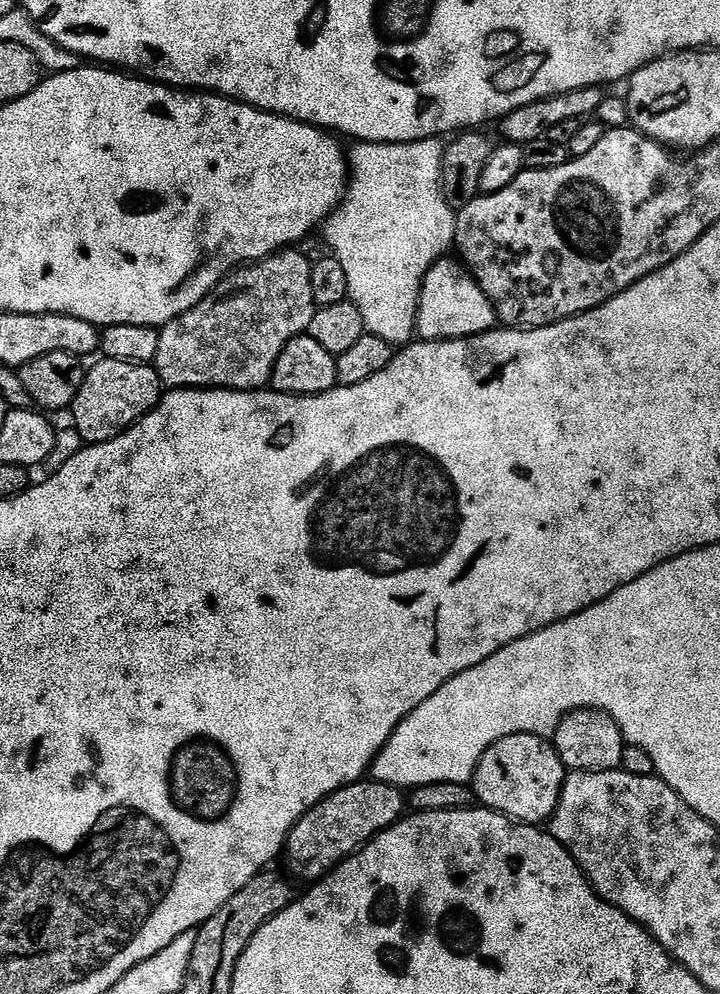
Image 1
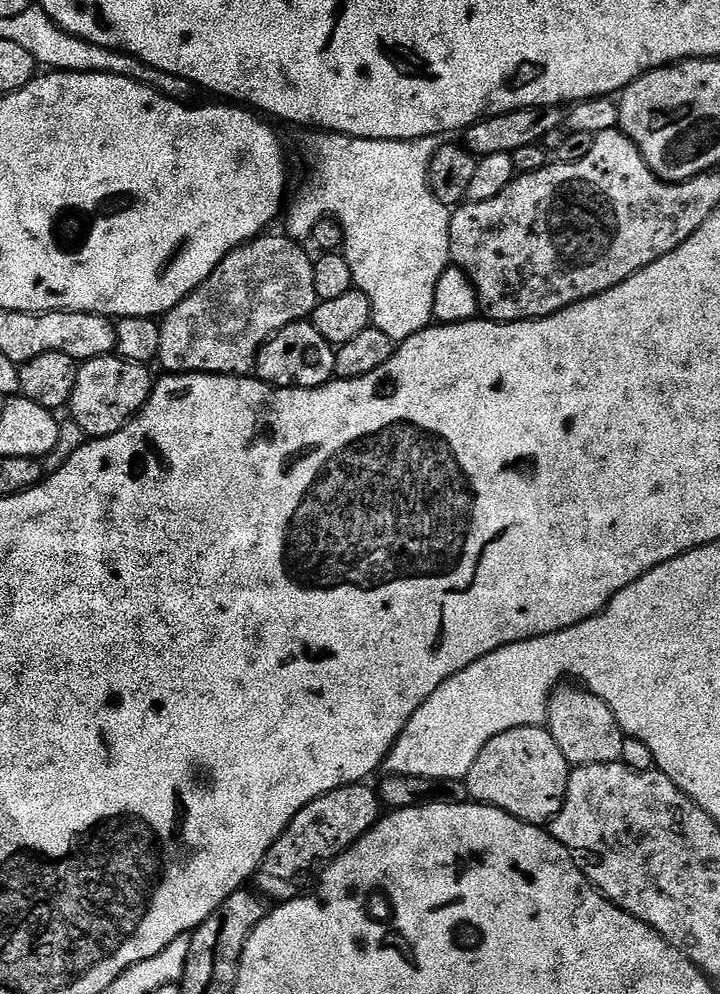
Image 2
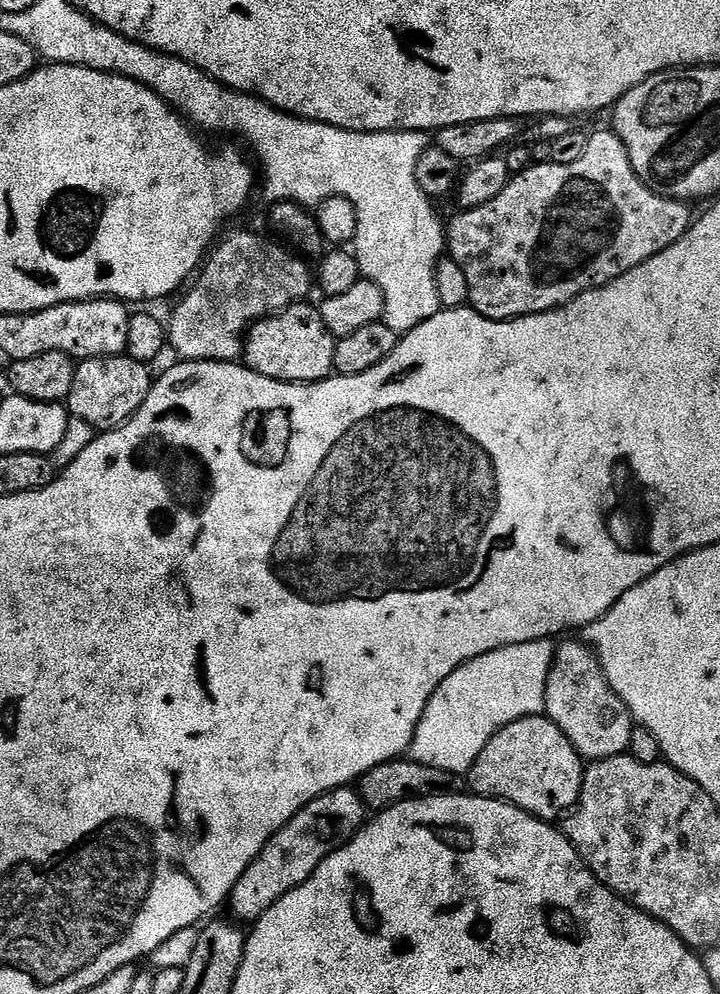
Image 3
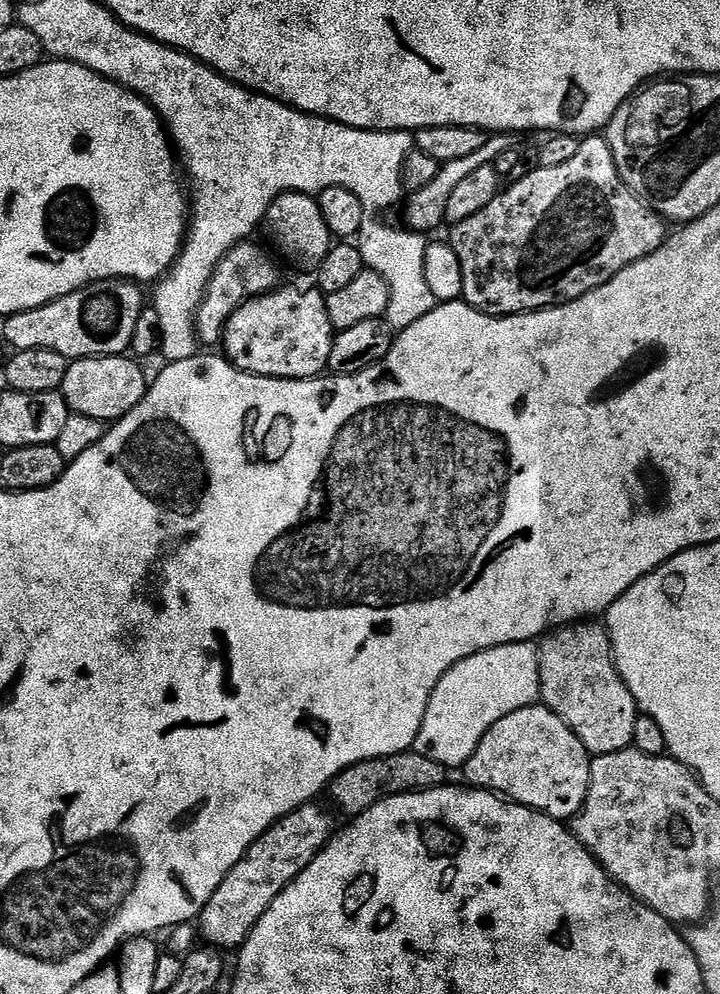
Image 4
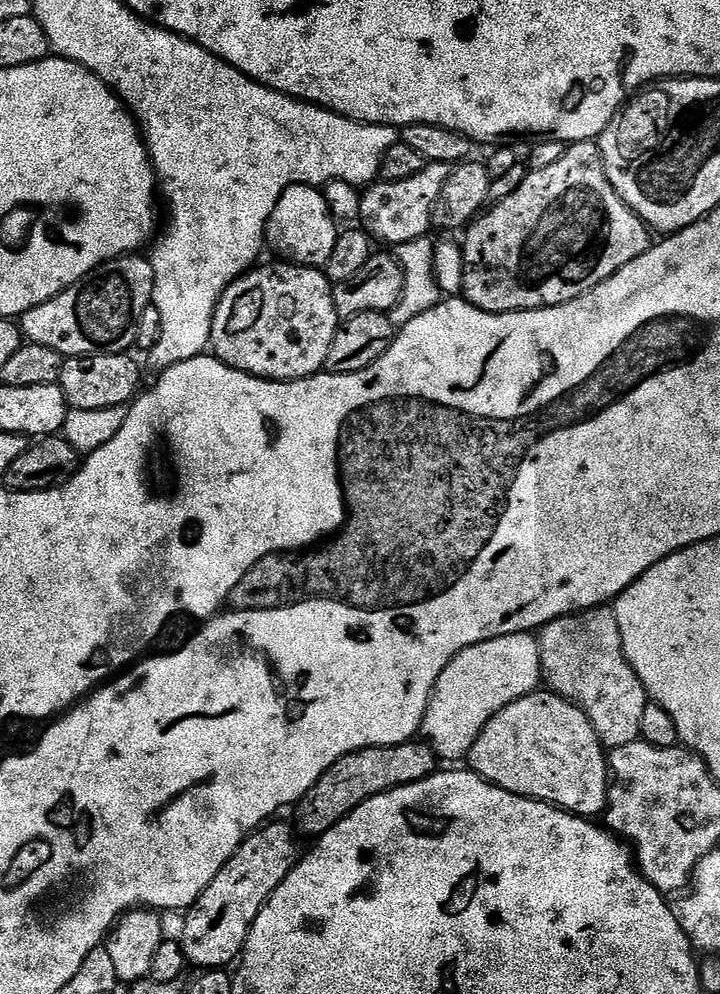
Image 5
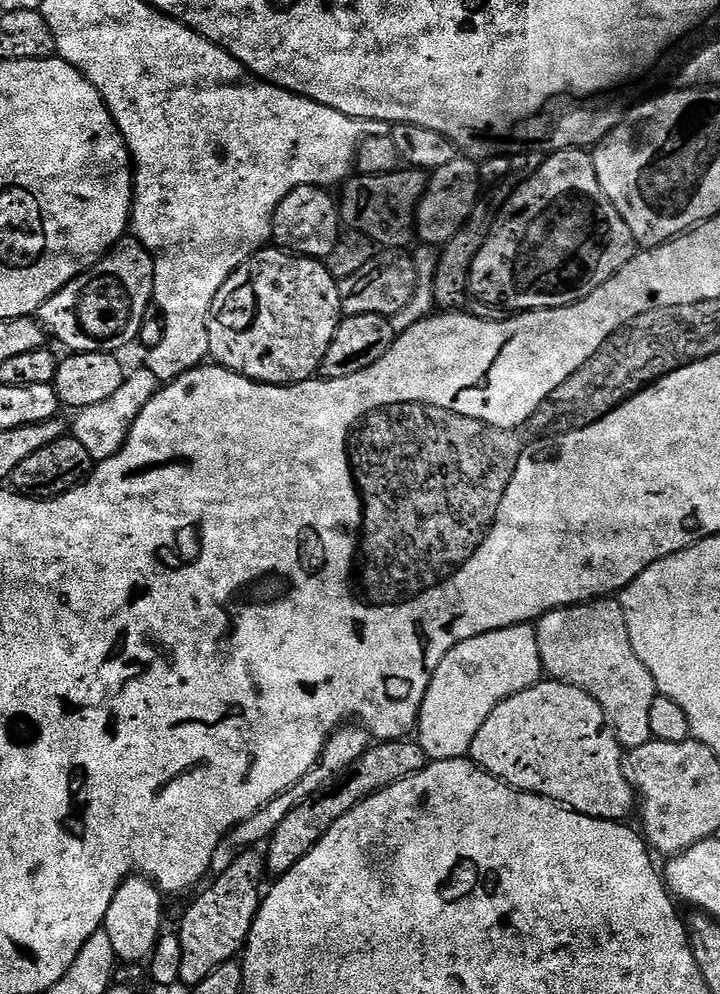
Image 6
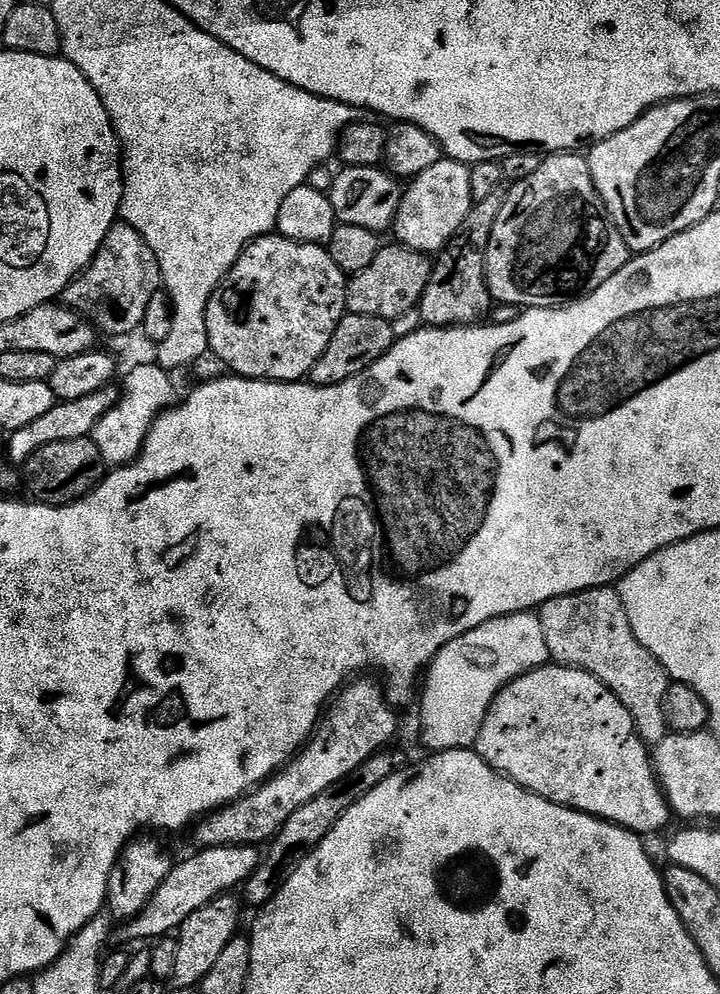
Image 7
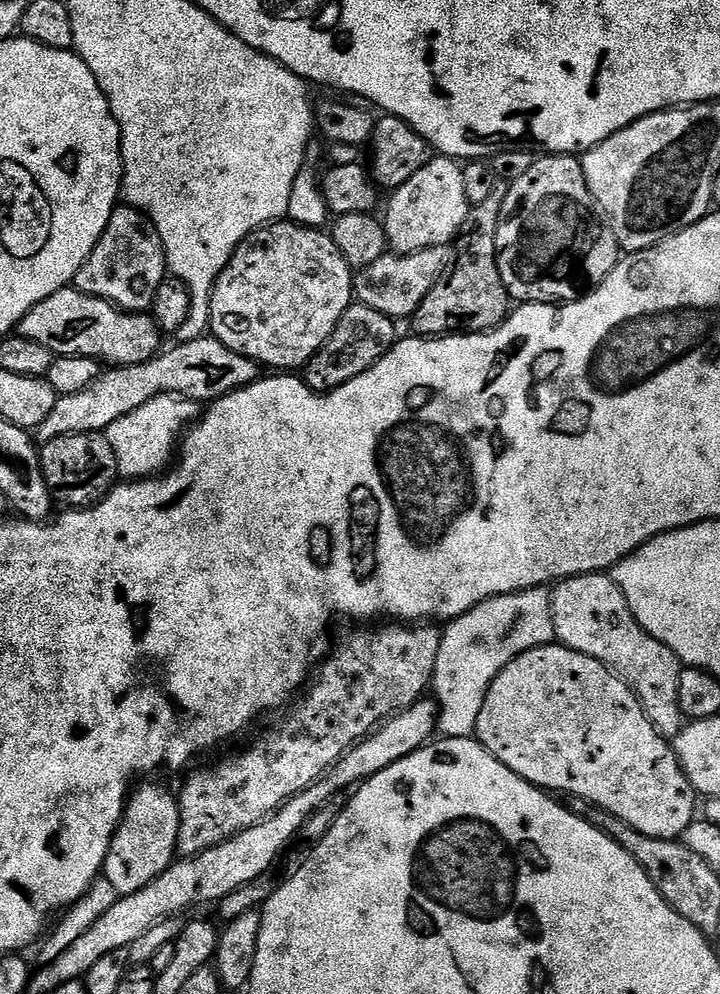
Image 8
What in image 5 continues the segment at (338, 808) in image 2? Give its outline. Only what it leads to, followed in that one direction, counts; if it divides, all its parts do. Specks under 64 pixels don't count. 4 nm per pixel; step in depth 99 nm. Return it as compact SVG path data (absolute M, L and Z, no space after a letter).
M265 823L248 835L230 862L218 870L218 878L187 909L182 937L184 958L196 970L224 970L229 967L227 964L235 965L239 961L254 918L258 918L264 903L301 859L293 825L276 823Z

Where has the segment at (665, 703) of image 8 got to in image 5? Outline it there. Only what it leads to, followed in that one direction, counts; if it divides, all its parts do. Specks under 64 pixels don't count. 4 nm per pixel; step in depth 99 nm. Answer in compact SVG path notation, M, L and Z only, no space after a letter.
M601 606L599 608L587 608L584 612L571 612L569 616L558 618L554 622L550 622L547 626L539 629L538 639L540 642L540 675L543 683L547 685L551 691L557 696L561 696L563 700L570 700L573 704L579 704L580 709L586 714L586 718L590 718L590 722L594 726L594 730L598 734L598 738L604 744L605 749L611 750L618 746L626 746L626 742L634 742L640 739L640 727L642 726L642 714L646 711L646 706L650 702L648 692L642 686L642 682L638 678L638 674L630 666L630 662L624 653L622 646L622 634L618 630L618 618L615 611L611 607Z

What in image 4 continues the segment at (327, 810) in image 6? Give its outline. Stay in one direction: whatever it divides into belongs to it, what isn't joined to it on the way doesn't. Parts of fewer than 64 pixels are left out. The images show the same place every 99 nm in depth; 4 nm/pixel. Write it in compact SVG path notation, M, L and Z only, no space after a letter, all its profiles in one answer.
M409 750L343 768L333 778L330 793L332 792L333 802L345 812L345 817L351 818L370 810L370 806L382 802L387 796L439 788L447 781L444 780L447 776L450 776L449 769L443 768L434 758L426 758L415 750Z

